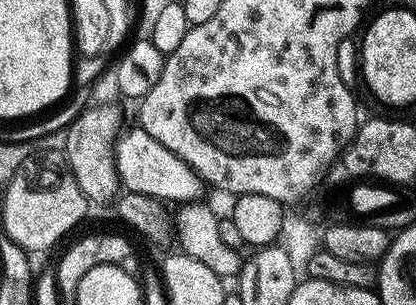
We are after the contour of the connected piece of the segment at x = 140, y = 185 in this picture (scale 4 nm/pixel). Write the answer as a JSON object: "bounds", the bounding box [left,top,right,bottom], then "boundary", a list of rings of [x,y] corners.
{"bounds":[116,129,204,205],"boundary":[[[134,129],[120,138],[116,148],[116,167],[119,180],[128,192],[147,195],[152,199],[167,201],[172,199],[176,205],[186,205],[202,200],[204,180],[181,156],[174,155],[161,141],[149,137],[142,129]]]}

